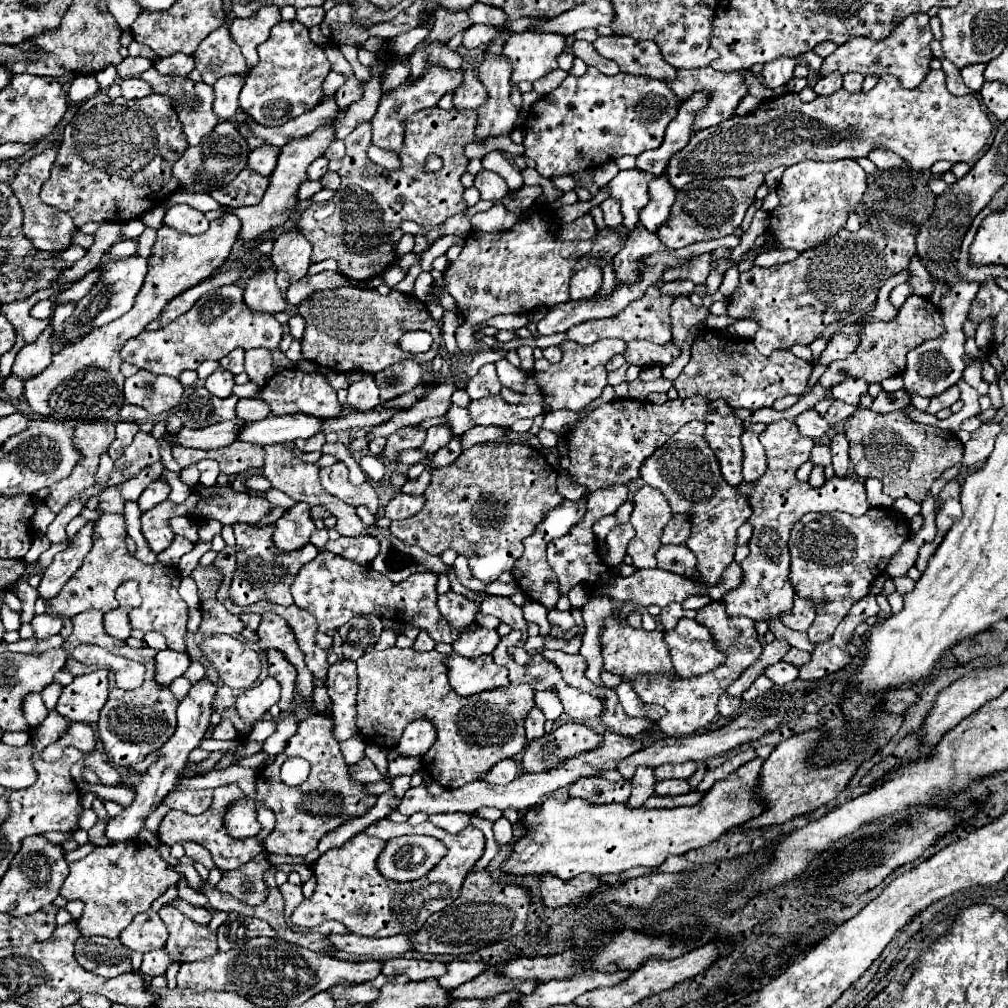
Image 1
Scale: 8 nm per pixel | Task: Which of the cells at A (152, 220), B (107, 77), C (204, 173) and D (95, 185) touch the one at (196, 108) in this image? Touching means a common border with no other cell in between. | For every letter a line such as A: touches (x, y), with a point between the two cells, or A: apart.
A: apart
B: apart
C: touches (205, 135)
D: touches (175, 112)

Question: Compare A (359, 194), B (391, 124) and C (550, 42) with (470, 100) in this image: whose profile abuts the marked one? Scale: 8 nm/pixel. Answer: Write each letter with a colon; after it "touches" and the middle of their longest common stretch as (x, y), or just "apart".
A: touches (463, 110)
B: touches (461, 81)
C: apart

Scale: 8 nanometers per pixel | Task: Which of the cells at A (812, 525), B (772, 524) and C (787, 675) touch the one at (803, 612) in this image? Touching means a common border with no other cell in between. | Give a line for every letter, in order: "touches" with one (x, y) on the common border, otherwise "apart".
A: touches (814, 610)
B: touches (790, 608)
C: apart

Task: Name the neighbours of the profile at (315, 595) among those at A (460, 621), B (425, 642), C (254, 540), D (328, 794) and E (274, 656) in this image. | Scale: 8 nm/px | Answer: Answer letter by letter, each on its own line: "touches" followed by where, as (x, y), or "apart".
A: touches (444, 616)
B: touches (428, 635)
C: touches (297, 574)
D: apart
E: apart

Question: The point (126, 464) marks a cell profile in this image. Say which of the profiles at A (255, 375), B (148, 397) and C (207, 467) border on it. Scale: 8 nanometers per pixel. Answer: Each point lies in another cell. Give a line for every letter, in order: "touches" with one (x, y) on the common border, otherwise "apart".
A: apart
B: apart
C: apart

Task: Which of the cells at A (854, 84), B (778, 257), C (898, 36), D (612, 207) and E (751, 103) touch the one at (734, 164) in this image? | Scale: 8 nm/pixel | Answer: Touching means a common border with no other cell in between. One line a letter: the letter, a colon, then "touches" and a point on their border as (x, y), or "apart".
A: touches (849, 91)
B: apart
C: touches (901, 81)
D: apart
E: touches (750, 112)

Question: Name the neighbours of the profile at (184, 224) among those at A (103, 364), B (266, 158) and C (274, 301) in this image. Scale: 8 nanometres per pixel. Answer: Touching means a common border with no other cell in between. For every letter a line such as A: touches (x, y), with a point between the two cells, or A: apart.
A: touches (186, 233)
B: apart
C: apart

